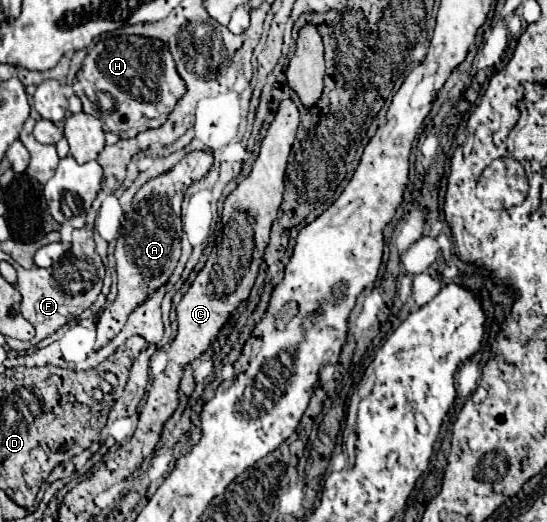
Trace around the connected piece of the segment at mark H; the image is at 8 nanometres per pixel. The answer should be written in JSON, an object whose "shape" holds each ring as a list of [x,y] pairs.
{"shape":[[[111,36],[91,46],[81,70],[73,80],[73,92],[83,102],[83,110],[103,122],[107,132],[115,132],[121,138],[133,138],[149,128],[159,128],[167,122],[179,98],[185,94],[185,82],[177,76],[175,60],[169,46],[157,38],[147,36]]]}

